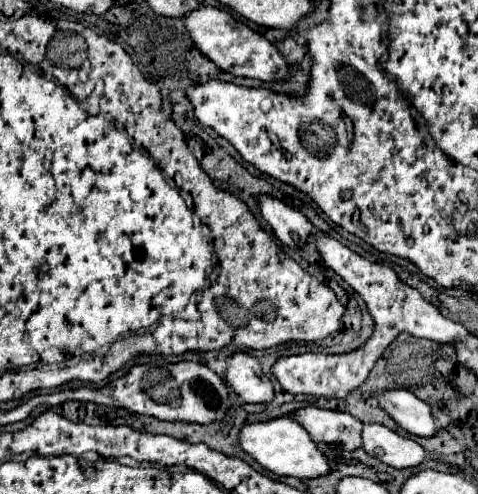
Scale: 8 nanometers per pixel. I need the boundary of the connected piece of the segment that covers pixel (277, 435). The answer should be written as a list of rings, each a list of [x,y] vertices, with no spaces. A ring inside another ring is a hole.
[[[277,417],[259,423],[245,423],[237,435],[239,447],[251,455],[261,467],[273,471],[275,475],[291,477],[319,477],[329,471],[327,457],[317,449],[307,431],[291,417]]]

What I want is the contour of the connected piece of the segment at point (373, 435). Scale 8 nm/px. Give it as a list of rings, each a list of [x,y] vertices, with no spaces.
[[[377,423],[363,425],[361,443],[367,455],[373,455],[381,463],[395,469],[415,467],[425,459],[425,449],[419,443],[401,437],[395,431]]]

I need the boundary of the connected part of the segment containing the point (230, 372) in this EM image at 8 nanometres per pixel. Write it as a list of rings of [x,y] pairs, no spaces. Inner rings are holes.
[[[233,353],[227,357],[225,369],[227,387],[245,399],[245,403],[267,403],[273,399],[271,377],[265,375],[255,357],[247,353]]]

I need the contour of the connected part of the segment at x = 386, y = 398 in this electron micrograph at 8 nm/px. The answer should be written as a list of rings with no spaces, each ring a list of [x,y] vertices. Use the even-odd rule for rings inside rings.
[[[383,391],[383,395],[379,395],[379,409],[391,415],[391,419],[411,435],[431,437],[437,431],[431,407],[411,391]]]

